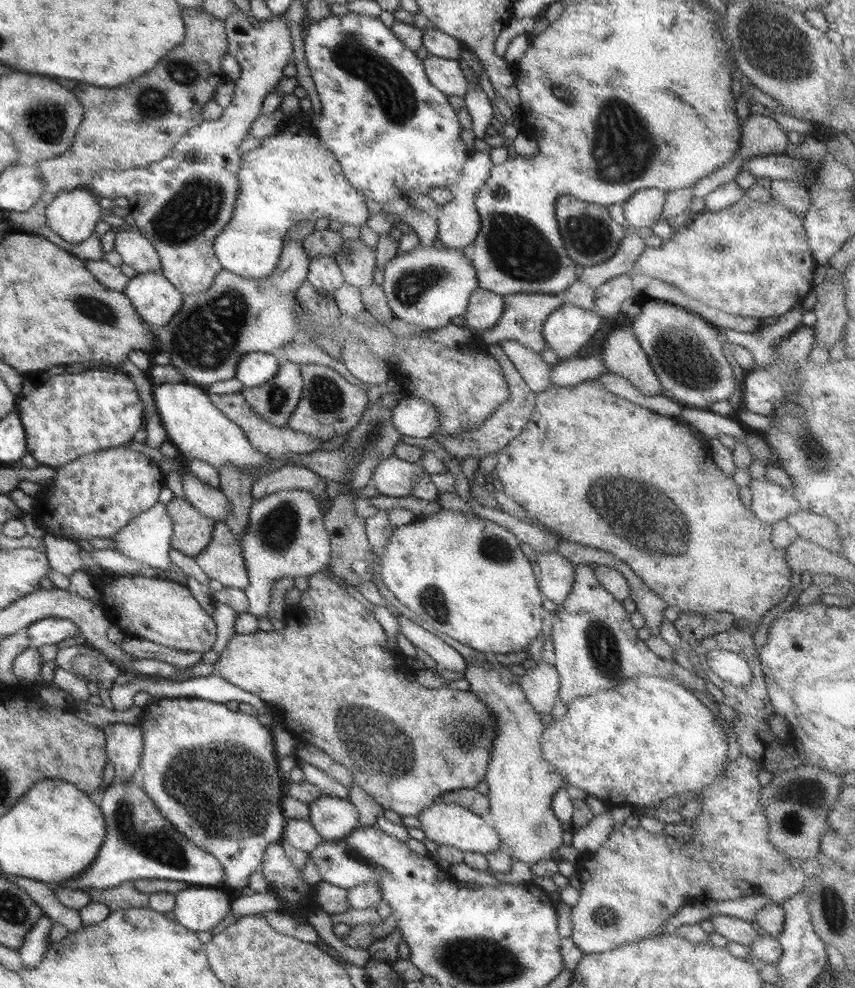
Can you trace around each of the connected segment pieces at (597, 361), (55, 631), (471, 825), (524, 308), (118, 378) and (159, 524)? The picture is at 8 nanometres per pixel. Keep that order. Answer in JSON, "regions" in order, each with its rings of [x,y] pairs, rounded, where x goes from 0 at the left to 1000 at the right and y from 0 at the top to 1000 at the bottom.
{"regions":[[[[704,353],[701,357],[688,359],[688,361],[669,360],[667,363],[650,368],[644,377],[646,391],[667,393],[673,389],[694,385],[705,377],[712,377],[712,373],[705,368],[703,356]]],[[[68,624],[50,626],[44,630],[39,630],[30,637],[40,655],[68,652],[77,646],[87,646],[91,640],[92,636],[85,628]]],[[[509,812],[504,817],[495,820],[488,828],[491,831],[491,839],[498,843],[499,848],[512,855],[531,856],[540,862],[557,862],[563,865],[582,860],[587,855],[580,838],[570,835],[561,825],[535,814]]],[[[606,297],[591,299],[588,305],[588,319],[575,332],[561,336],[558,343],[571,350],[592,343],[599,343],[632,358],[639,351],[633,346],[632,336],[635,334],[639,323],[658,307],[658,300]]],[[[106,372],[97,378],[62,381],[50,374],[37,376],[28,382],[22,402],[20,415],[30,433],[32,456],[49,473],[68,476],[98,461],[147,450],[157,445],[159,437],[170,432],[170,416],[160,391],[154,382],[140,373],[131,374],[131,379],[126,374]]],[[[185,508],[178,515],[159,521],[145,534],[130,543],[136,551],[135,557],[146,561],[147,564],[157,566],[168,574],[178,574],[194,578],[199,574],[198,557],[200,556],[200,545],[202,541],[202,530],[194,511]]]]}

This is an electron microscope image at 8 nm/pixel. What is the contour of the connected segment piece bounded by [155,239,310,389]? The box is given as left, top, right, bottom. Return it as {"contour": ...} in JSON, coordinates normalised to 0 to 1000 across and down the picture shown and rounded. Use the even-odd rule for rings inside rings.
{"contour":[[[343,242],[331,249],[322,273],[310,282],[292,284],[269,276],[268,273],[257,273],[240,295],[214,299],[213,310],[200,322],[200,326],[182,332],[181,340],[192,348],[188,354],[199,359],[200,369],[211,373],[223,389],[242,394],[249,387],[274,383],[277,368],[288,357],[316,357],[325,363],[326,367],[337,365],[330,359],[330,352],[347,344],[351,338],[350,322],[343,306],[347,302],[346,297],[351,288],[356,287],[361,276],[361,261],[352,245],[353,243]]]}

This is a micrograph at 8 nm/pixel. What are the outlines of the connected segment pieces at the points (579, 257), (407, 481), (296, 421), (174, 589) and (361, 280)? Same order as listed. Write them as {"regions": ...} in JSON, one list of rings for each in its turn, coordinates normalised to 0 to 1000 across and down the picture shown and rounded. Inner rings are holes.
{"regions":[[[[656,196],[650,200],[649,218],[654,235],[660,242],[664,259],[676,267],[676,271],[695,269],[713,263],[732,236],[731,229],[722,227],[711,217],[711,209]]],[[[460,461],[442,470],[434,492],[441,496],[440,501],[474,504],[482,502],[485,488],[496,482],[503,480],[495,475],[494,468],[480,469]]],[[[361,367],[352,368],[354,396],[346,415],[337,424],[337,432],[385,448],[388,443],[402,441],[421,427],[421,422],[432,408],[428,398],[412,390],[395,376],[385,370]]],[[[129,583],[126,589],[117,589],[116,609],[125,620],[131,634],[139,634],[140,638],[154,646],[173,647],[175,650],[195,654],[215,660],[243,660],[249,658],[254,647],[254,632],[248,621],[241,619],[226,604],[222,596],[211,590],[194,586],[173,585],[167,583]]],[[[422,241],[402,243],[399,252],[392,257],[392,264],[405,287],[421,295],[436,287],[435,277],[440,271],[439,252],[430,251]]]]}

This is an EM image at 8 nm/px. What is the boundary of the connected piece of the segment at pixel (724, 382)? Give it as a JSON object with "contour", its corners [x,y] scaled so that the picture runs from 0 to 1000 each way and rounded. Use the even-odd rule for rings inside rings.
{"contour":[[[753,303],[739,322],[739,332],[765,379],[788,405],[819,414],[833,407],[853,405],[861,393],[861,384],[844,356],[846,346],[832,327],[787,306]]]}

